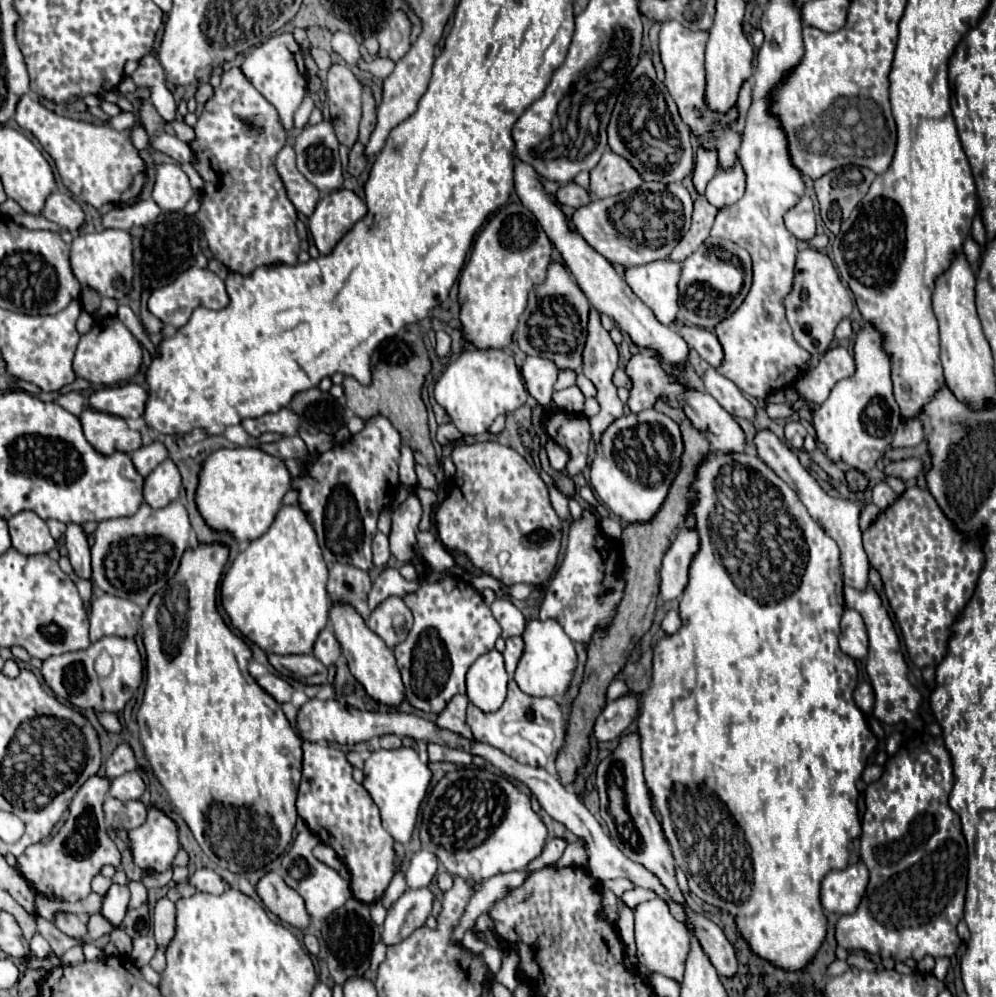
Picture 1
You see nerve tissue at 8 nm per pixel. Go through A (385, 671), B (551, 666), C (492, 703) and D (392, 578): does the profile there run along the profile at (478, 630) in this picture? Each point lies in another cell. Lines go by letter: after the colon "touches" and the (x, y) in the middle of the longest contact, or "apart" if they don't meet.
A: touches (400, 674)
B: apart
C: touches (470, 666)
D: touches (414, 590)

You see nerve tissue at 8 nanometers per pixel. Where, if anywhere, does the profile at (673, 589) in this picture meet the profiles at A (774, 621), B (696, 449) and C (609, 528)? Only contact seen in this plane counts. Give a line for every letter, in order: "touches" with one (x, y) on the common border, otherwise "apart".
A: touches (690, 560)
B: touches (661, 563)
C: apart

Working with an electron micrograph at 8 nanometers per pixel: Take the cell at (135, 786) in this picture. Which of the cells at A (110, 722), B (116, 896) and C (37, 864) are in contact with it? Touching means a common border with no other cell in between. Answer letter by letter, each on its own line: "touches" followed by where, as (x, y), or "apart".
A: apart
B: apart
C: touches (109, 787)

